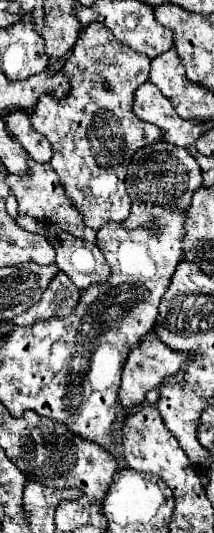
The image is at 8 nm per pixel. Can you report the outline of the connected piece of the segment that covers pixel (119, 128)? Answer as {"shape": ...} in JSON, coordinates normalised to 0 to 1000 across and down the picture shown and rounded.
{"shape":[[[425,43],[369,62],[341,96],[322,99],[304,122],[276,133],[313,144],[313,152],[332,152],[332,174],[313,174],[304,186],[257,186],[229,174],[201,186],[182,186],[145,212],[145,235],[182,253],[201,253],[238,268],[248,295],[229,310],[276,328],[276,340],[332,381],[369,392],[388,418],[453,433],[509,415],[565,418],[593,411],[612,392],[612,377],[584,358],[593,310],[612,306],[612,295],[640,280],[687,276],[724,265],[762,265],[762,250],[743,250],[743,238],[687,227],[650,227],[612,205],[631,167],[687,152],[696,107],[593,92],[593,84],[547,77],[491,47]]]}

